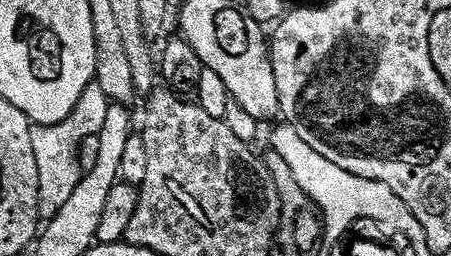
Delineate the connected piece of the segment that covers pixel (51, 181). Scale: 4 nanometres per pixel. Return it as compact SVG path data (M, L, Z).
M94 83L85 88L79 103L75 103L67 119L32 130L31 147L37 168L37 207L42 218L53 217L63 207L63 203L71 199L71 191L75 191L83 176L83 168L78 160L81 144L88 136L100 134L110 104L109 97L103 95L100 87Z

